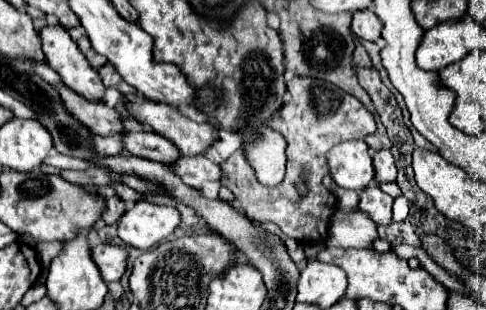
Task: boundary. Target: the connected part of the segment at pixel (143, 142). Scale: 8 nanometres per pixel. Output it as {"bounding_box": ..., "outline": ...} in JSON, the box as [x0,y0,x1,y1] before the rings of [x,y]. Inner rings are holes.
{"bounding_box":[122,131,180,161],"outline":[[[124,131],[122,133],[124,153],[144,157],[150,161],[172,161],[172,157],[180,157],[176,145],[172,145],[166,137],[160,137],[152,131]]]}

